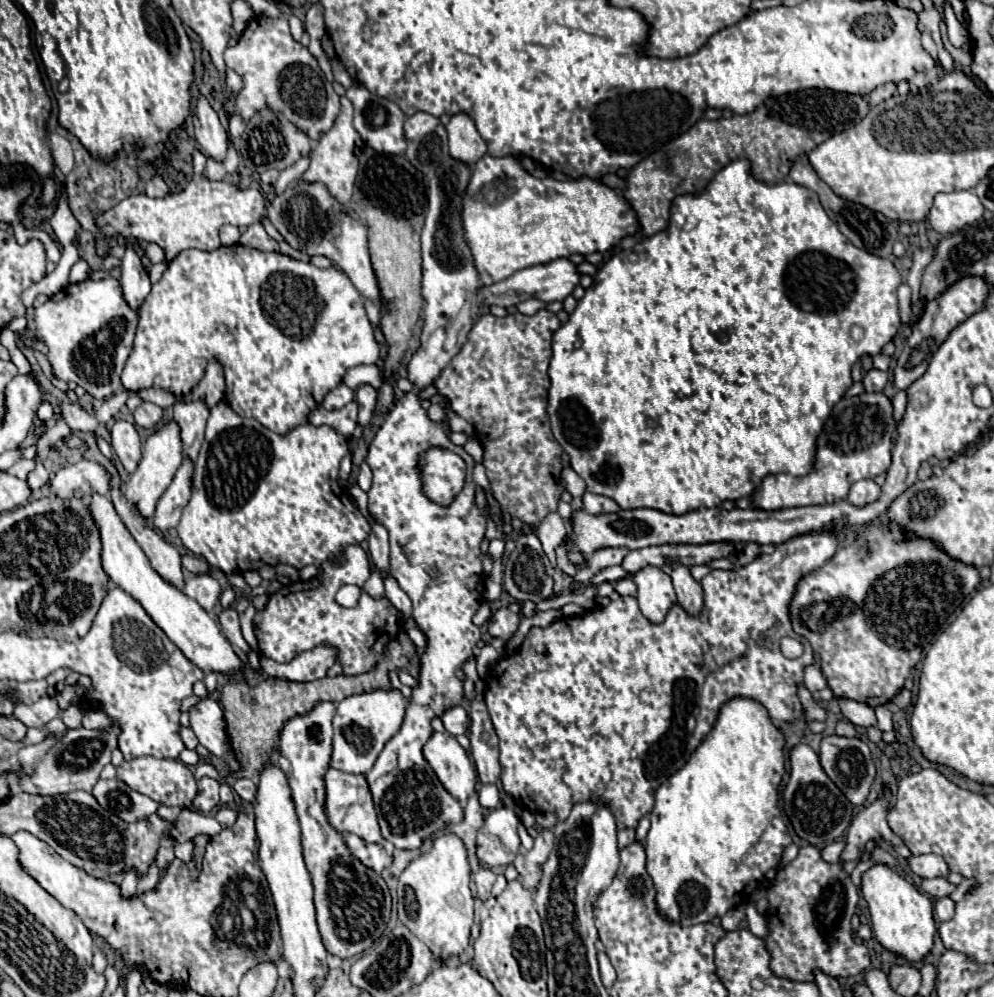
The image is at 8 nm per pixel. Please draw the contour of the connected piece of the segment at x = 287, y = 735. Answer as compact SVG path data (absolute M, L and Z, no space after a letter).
M321 701L309 713L295 715L285 721L279 733L277 763L289 779L297 817L303 829L303 855L315 887L317 925L323 945L329 953L349 959L369 949L387 927L391 913L391 895L381 875L367 869L345 847L343 835L331 827L325 815L325 771L331 767L333 729L331 719L335 703Z

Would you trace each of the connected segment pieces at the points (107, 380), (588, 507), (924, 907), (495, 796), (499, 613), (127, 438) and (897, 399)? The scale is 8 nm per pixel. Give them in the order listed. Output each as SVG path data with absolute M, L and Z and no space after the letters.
M117 279L67 285L35 309L33 323L35 339L49 349L47 359L57 379L81 385L95 399L107 399L121 387L119 377L133 347L137 311L125 303Z
M585 493L583 495L583 505L585 511L589 511L591 515L601 515L601 513L617 513L619 505L613 503L613 499L603 497L603 495L595 495L595 493Z
M873 865L861 875L861 895L867 901L871 915L871 929L879 943L903 959L915 963L923 961L933 947L933 935L937 931L933 921L933 903L913 883L897 875L887 865Z
M483 785L479 789L479 803L483 809L495 809L499 805L499 789L497 785Z
M507 607L497 609L497 611L493 611L493 615L487 621L487 631L489 631L491 637L501 637L501 639L507 641L517 631L519 619L521 617L513 611L509 611Z
M115 421L111 429L111 447L129 477L141 461L141 443L135 427L127 421Z
M897 391L893 397L893 407L895 407L895 421L901 421L903 413L905 413L905 405L907 405L907 393L905 391Z

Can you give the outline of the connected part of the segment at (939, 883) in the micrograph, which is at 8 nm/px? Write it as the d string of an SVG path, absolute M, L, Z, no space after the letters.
M923 879L921 889L933 897L947 897L951 895L957 887L953 883L949 883L947 879Z

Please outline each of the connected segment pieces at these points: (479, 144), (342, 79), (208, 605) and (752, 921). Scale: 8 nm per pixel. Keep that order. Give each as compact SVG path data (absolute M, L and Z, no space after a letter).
M455 113L447 123L449 153L451 157L473 165L487 153L487 143L475 129L475 121L469 113Z
M331 59L331 67L333 67L333 77L335 77L335 81L339 81L345 89L353 85L353 79L349 77L349 73L345 71L345 67L341 65L339 59Z
M203 573L203 575L197 575L193 579L189 579L185 583L185 591L183 591L187 597L195 599L205 611L211 611L217 601L219 601L219 595L221 595L221 587L217 583L217 579L213 579L209 573Z
M747 905L747 921L749 921L749 929L753 935L757 935L761 939L769 935L769 927L765 923L765 917L753 905Z

